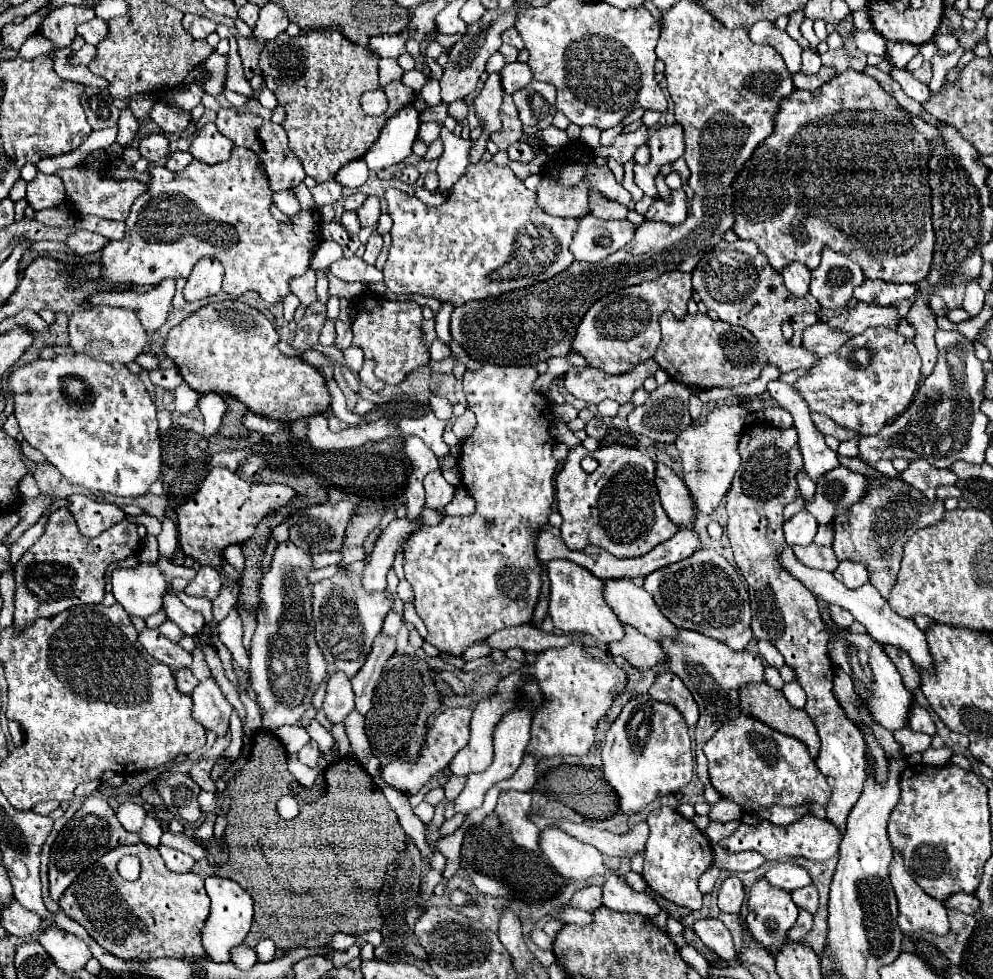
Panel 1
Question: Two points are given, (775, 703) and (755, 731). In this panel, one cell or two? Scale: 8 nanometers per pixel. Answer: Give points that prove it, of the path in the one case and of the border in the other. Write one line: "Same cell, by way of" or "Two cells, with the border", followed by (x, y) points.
Two cells, with the border (740, 713), (757, 718), (764, 725), (787, 734), (787, 736), (794, 736), (797, 740), (803, 742), (813, 760), (816, 761)

